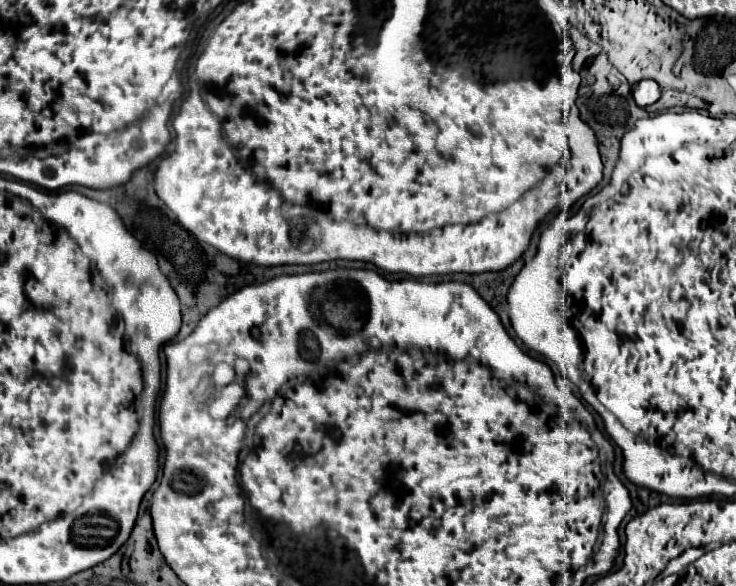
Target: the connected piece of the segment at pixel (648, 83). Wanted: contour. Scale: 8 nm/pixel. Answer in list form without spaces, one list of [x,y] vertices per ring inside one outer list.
[[[644,79],[636,85],[632,85],[632,97],[638,107],[648,107],[660,99],[660,87],[652,79]]]

